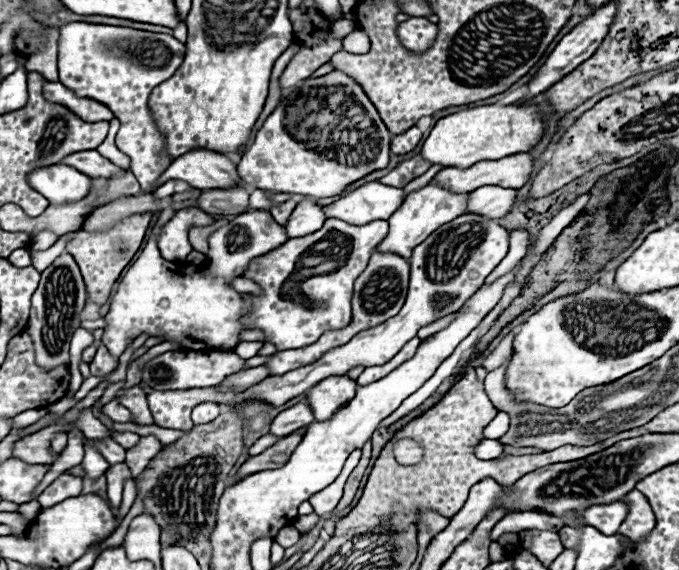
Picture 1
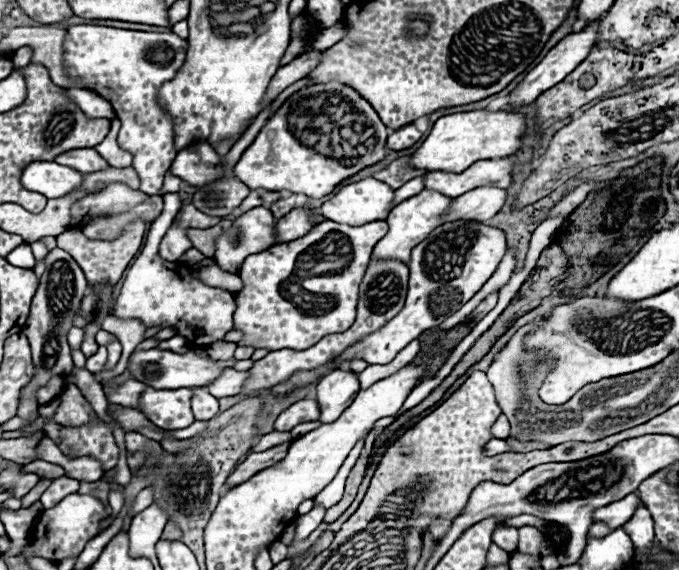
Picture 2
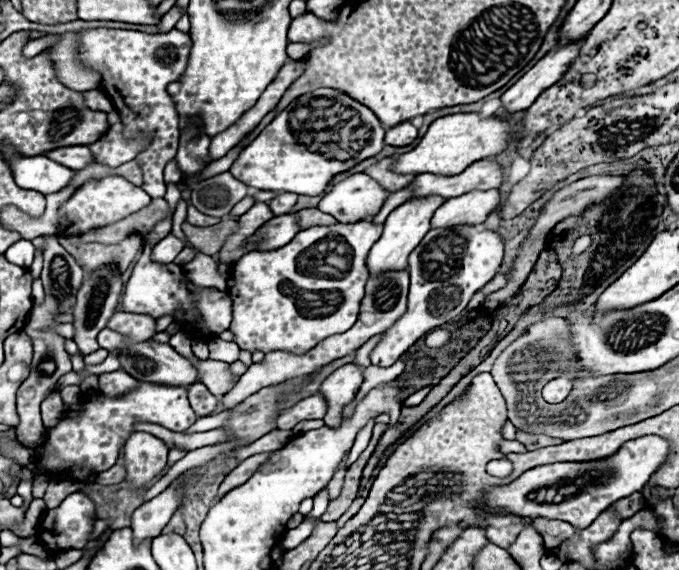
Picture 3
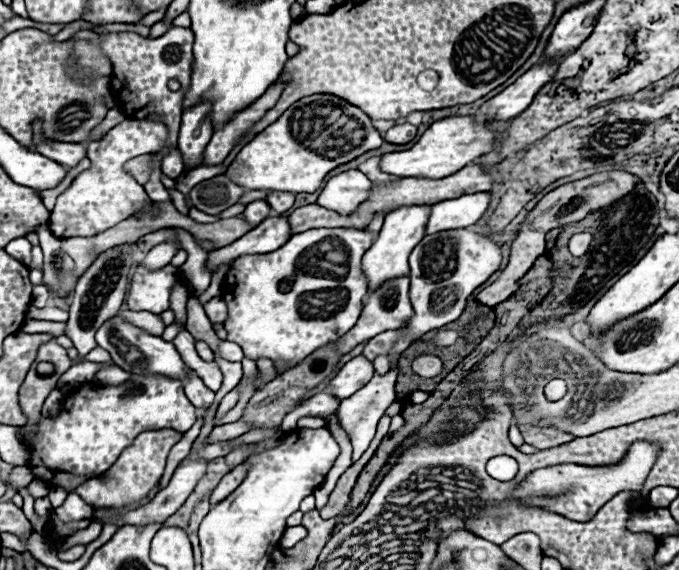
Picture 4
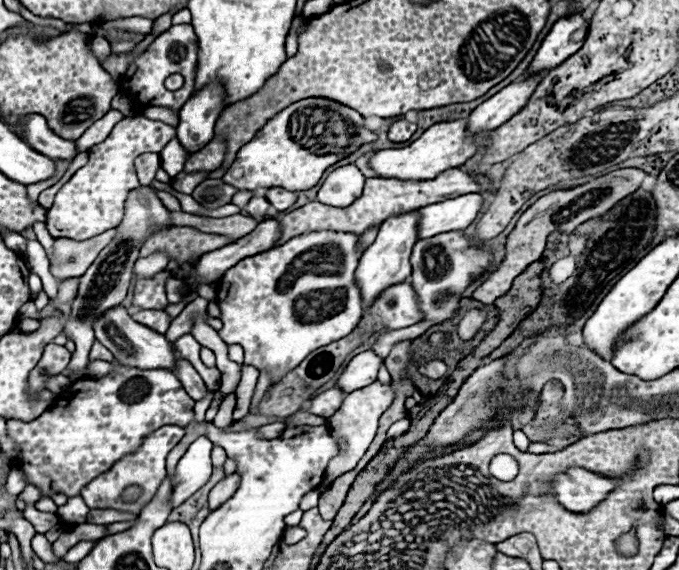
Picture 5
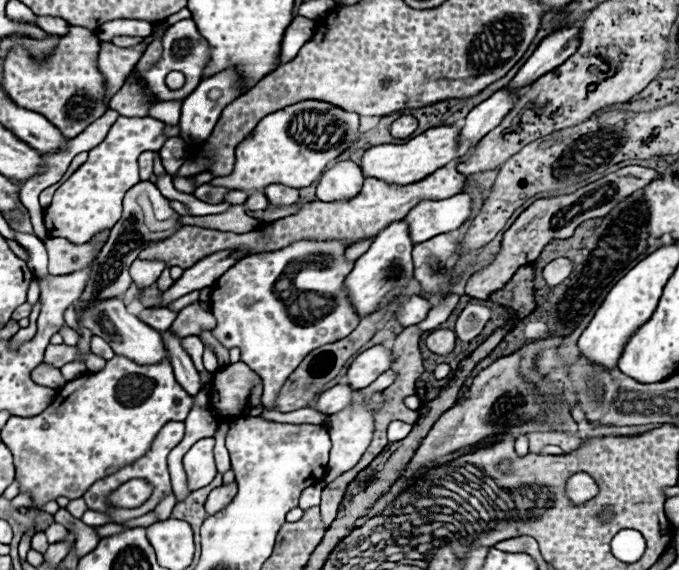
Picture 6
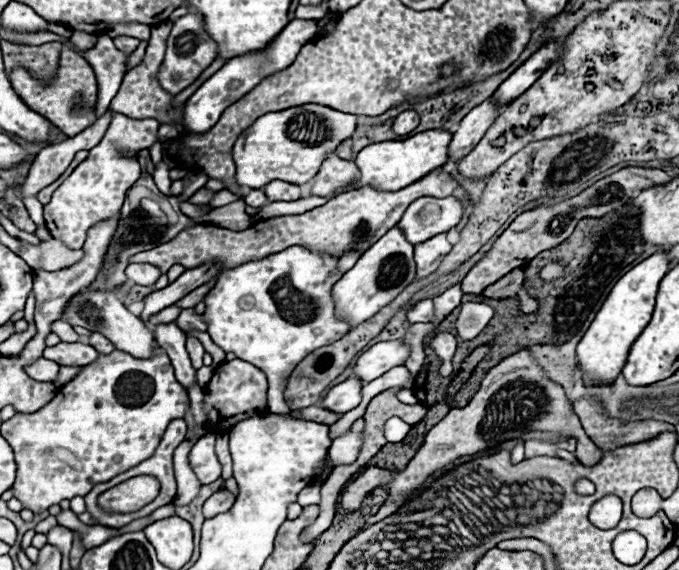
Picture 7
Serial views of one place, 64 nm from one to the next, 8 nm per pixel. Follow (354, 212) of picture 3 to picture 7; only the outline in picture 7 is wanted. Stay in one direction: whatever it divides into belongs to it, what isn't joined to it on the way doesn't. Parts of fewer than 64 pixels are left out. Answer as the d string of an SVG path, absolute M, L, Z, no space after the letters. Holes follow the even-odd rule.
M328 154L310 182L310 196L328 196L336 188L352 184L356 178L358 170L354 168L354 162L344 162L336 154Z

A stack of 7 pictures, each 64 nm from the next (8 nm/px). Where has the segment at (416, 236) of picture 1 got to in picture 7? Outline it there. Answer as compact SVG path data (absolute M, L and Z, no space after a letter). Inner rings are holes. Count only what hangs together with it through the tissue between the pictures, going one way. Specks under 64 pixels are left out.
M394 226L386 236L382 236L376 244L372 244L332 288L334 314L344 320L350 328L370 320L376 312L388 306L412 280L416 278L414 264L414 246L406 242L402 232Z

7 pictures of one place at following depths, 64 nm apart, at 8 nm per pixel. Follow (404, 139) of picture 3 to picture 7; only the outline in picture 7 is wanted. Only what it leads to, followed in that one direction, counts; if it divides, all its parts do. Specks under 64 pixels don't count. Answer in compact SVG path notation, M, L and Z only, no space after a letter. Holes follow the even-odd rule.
M404 110L396 116L394 120L394 132L396 134L408 134L410 130L414 130L420 124L420 116L416 110Z

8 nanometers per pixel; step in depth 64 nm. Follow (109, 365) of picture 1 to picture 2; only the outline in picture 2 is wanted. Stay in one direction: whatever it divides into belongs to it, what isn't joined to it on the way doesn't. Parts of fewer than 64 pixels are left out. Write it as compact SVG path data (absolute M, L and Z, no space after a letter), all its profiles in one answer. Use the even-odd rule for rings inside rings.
M100 346L96 354L92 354L90 358L86 358L86 368L96 374L96 372L100 372L104 368L104 362L106 362L106 348Z

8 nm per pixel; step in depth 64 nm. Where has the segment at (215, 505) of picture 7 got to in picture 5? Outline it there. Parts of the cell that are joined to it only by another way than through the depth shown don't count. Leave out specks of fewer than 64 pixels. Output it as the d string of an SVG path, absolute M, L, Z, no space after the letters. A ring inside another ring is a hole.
M232 474L232 476L224 478L222 482L218 482L218 484L212 488L212 492L210 492L210 496L208 496L208 508L210 508L210 510L220 508L226 500L230 500L230 496L234 496L236 490L238 490L238 474Z

